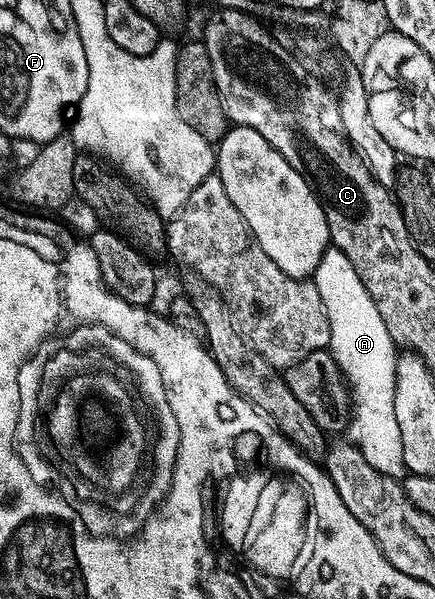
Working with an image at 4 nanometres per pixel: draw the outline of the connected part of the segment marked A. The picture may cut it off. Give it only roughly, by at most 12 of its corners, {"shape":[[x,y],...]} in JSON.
{"shape":[[329,248],[314,281],[352,391],[346,438],[407,475],[394,416],[398,346],[354,264]]}

